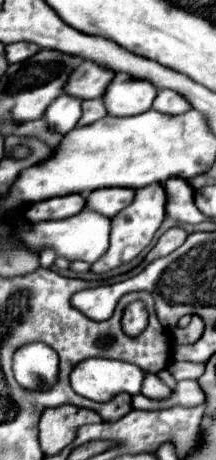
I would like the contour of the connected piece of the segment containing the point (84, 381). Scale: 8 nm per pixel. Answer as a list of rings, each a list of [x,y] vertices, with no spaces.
[[[91,358],[79,362],[71,372],[71,388],[89,400],[109,402],[121,392],[139,394],[143,370],[129,362]]]

